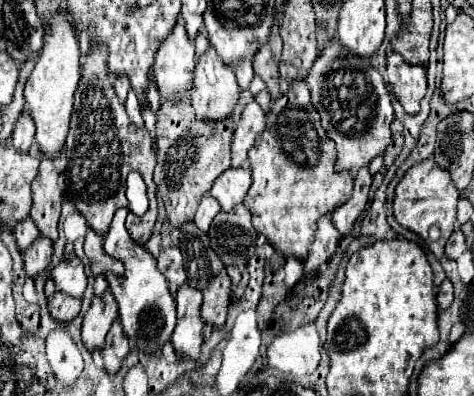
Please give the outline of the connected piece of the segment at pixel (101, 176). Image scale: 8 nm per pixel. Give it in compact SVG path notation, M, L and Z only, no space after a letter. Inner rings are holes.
M93 50L87 56L85 70L81 74L79 88L75 92L75 106L71 116L71 128L65 144L67 154L67 170L65 170L65 196L71 198L73 206L85 216L87 226L97 234L105 236L113 214L119 208L127 208L129 202L125 198L125 180L127 174L137 170L145 184L149 196L149 210L145 216L135 216L129 212L127 216L127 232L131 238L145 246L153 234L153 226L157 220L157 186L153 182L153 168L155 168L155 152L151 146L151 136L145 130L133 130L131 120L125 114L125 106L119 104L113 84L107 78L105 56L101 50Z

